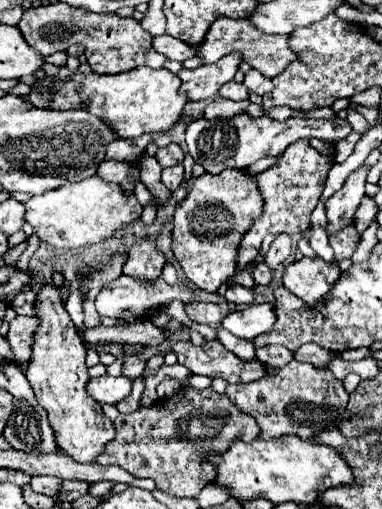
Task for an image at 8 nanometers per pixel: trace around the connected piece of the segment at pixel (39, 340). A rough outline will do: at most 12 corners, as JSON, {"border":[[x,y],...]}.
{"border":[[55,287],[37,293],[25,377],[59,449],[95,463],[115,425],[85,391],[87,349]]}

